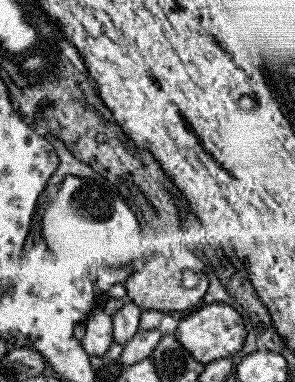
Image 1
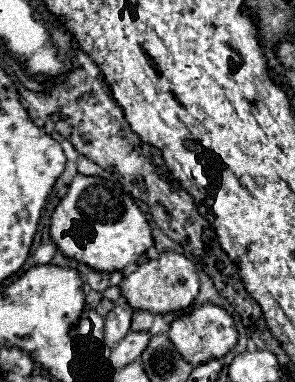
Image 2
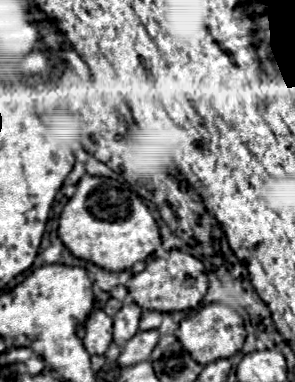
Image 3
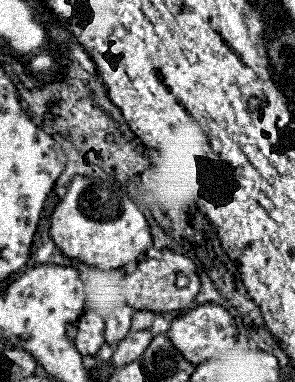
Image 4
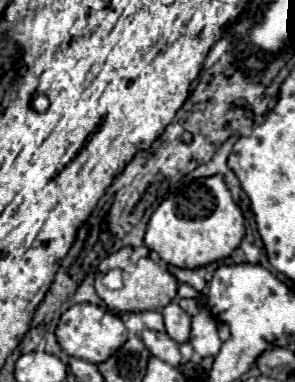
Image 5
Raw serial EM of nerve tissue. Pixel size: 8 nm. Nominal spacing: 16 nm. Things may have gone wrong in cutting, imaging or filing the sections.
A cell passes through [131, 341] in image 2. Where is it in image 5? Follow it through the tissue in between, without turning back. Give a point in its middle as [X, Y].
[159, 344]

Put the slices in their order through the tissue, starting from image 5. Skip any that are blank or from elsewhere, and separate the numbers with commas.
5, 1, 4, 3, 2

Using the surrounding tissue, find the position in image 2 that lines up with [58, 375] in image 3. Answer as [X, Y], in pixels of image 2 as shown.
[50, 375]

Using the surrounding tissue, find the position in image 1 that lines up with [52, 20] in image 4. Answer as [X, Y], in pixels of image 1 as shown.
[44, 20]

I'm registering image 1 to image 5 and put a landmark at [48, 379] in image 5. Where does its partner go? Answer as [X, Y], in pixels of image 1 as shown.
[254, 379]

